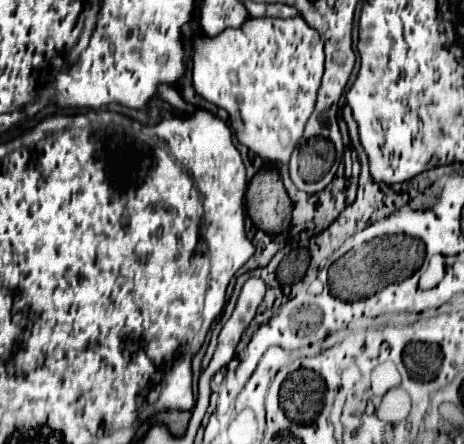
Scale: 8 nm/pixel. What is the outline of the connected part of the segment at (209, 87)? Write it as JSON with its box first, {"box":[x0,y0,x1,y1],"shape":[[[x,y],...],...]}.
{"box":[191,18,323,162],"shape":[[[249,18],[241,28],[229,28],[215,38],[195,38],[191,74],[195,90],[211,104],[227,110],[231,130],[241,144],[265,162],[289,162],[313,112],[323,76],[323,60],[323,40],[303,18]]]}

